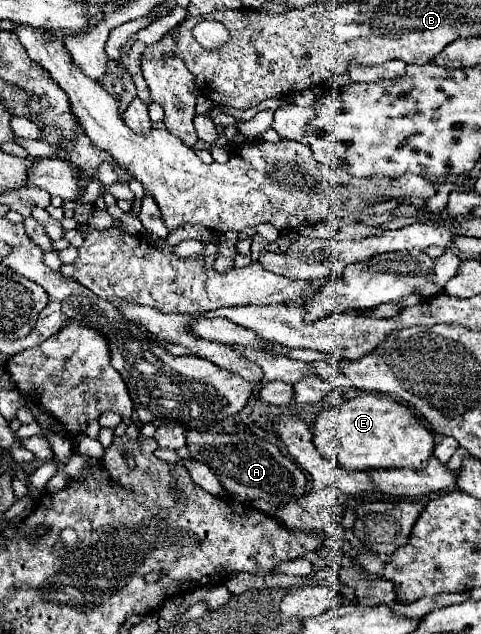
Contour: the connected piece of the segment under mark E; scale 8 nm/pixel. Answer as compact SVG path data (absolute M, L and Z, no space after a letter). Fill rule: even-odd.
M360 394L344 404L322 411L312 426L312 444L326 460L334 456L346 472L354 470L390 470L390 468L426 468L434 450L434 434L422 426L414 412L386 396Z

